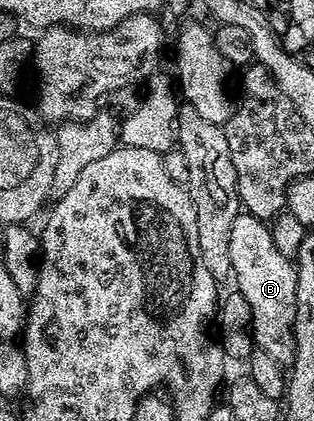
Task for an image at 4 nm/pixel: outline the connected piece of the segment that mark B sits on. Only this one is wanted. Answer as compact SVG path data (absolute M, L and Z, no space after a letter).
M242 211L231 226L232 279L237 279L236 291L247 298L253 319L253 343L267 350L275 362L292 365L295 354L295 314L297 313L297 270L294 261L275 246L270 225Z

